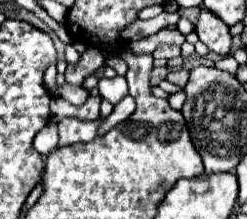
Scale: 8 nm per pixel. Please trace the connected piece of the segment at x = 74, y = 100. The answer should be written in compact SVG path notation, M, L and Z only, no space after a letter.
M68 83L58 89L58 95L75 106L82 105L90 96L90 93L82 87L70 87Z

